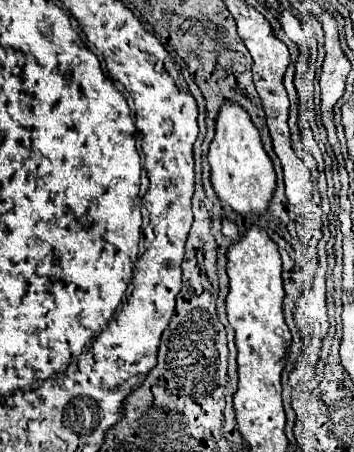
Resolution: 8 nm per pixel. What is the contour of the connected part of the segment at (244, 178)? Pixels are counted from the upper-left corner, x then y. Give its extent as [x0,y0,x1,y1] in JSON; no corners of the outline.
[207,99,275,217]

